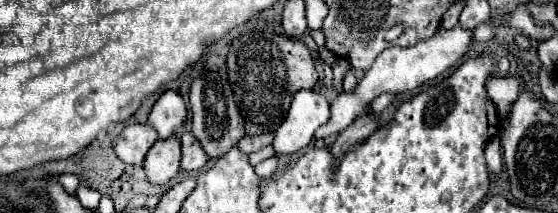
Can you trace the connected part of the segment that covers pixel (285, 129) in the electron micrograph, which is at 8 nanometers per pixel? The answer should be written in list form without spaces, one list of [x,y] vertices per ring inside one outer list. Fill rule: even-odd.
[[[299,90],[293,96],[287,118],[275,132],[273,148],[277,154],[291,154],[305,148],[315,130],[329,120],[329,102],[317,90]]]

